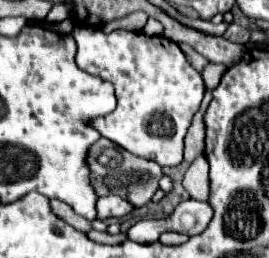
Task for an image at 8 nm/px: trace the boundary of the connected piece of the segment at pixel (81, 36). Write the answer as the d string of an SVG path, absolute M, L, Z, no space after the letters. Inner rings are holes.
M75 25L73 37L77 41L77 65L101 79L113 83L117 95L117 109L105 117L93 119L91 125L109 141L121 145L137 157L145 157L157 161L161 167L173 167L183 161L183 137L191 125L193 115L199 111L205 83L201 75L189 65L179 45L167 37L149 37L143 31L127 31L117 29L111 33L103 33L99 27L91 25Z

